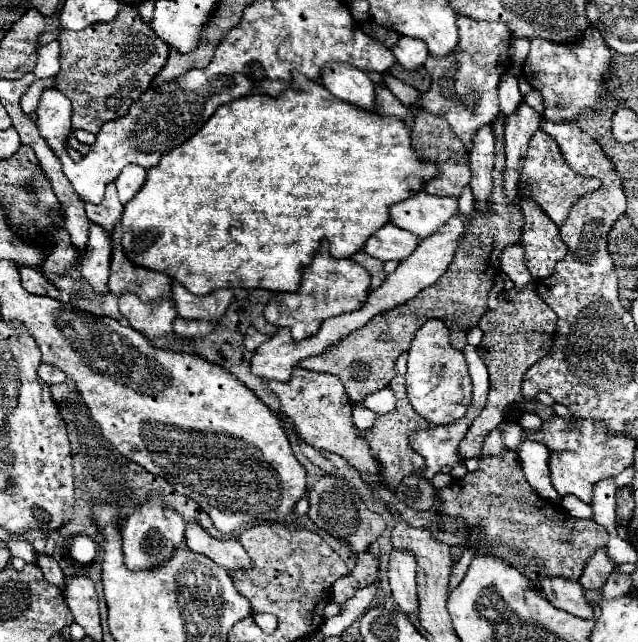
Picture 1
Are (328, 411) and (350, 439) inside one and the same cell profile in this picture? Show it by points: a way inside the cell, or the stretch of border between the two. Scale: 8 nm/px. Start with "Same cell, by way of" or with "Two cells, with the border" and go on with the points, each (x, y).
Same cell, by way of (339, 425)

